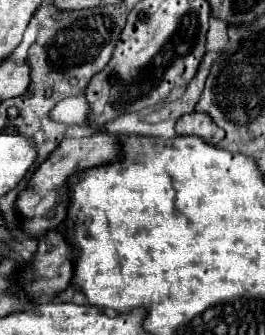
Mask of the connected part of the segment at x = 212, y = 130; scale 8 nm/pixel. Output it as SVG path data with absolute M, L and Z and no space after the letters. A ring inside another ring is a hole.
M192 112L182 116L176 122L176 134L180 136L200 136L202 140L210 144L218 144L224 138L224 130L214 124L214 120L208 114Z

